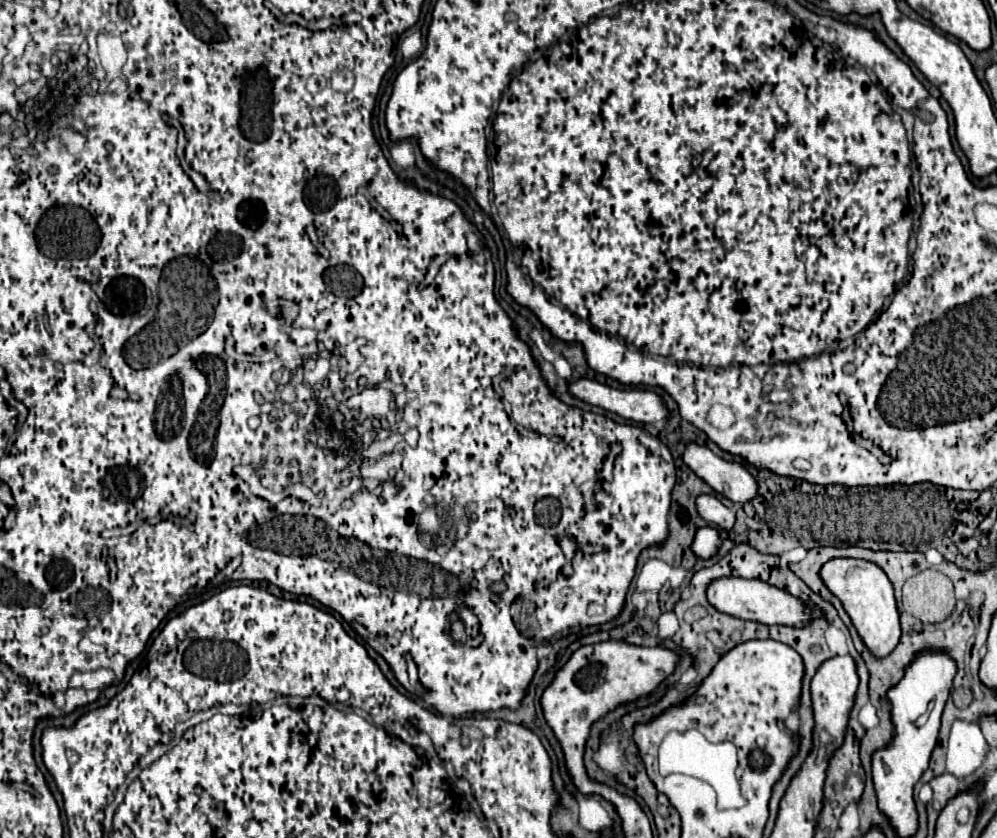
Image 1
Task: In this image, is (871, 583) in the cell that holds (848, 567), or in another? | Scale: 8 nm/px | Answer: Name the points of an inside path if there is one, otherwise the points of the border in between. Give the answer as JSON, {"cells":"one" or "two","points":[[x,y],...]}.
{"cells":"one","points":[[860,571]]}

